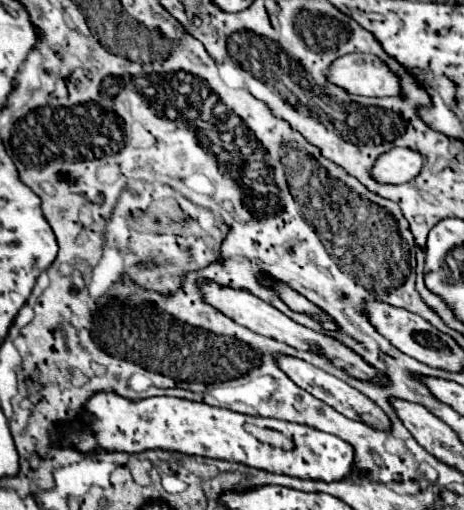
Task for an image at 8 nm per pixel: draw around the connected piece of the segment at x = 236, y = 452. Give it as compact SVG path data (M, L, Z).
M111 392L91 396L85 408L93 414L93 422L89 422L81 432L65 432L63 438L65 444L73 444L81 452L123 450L139 454L145 450L167 450L239 462L257 470L321 482L339 482L355 472L355 450L351 444L333 434L295 422L253 418L225 408L167 396L129 402Z

